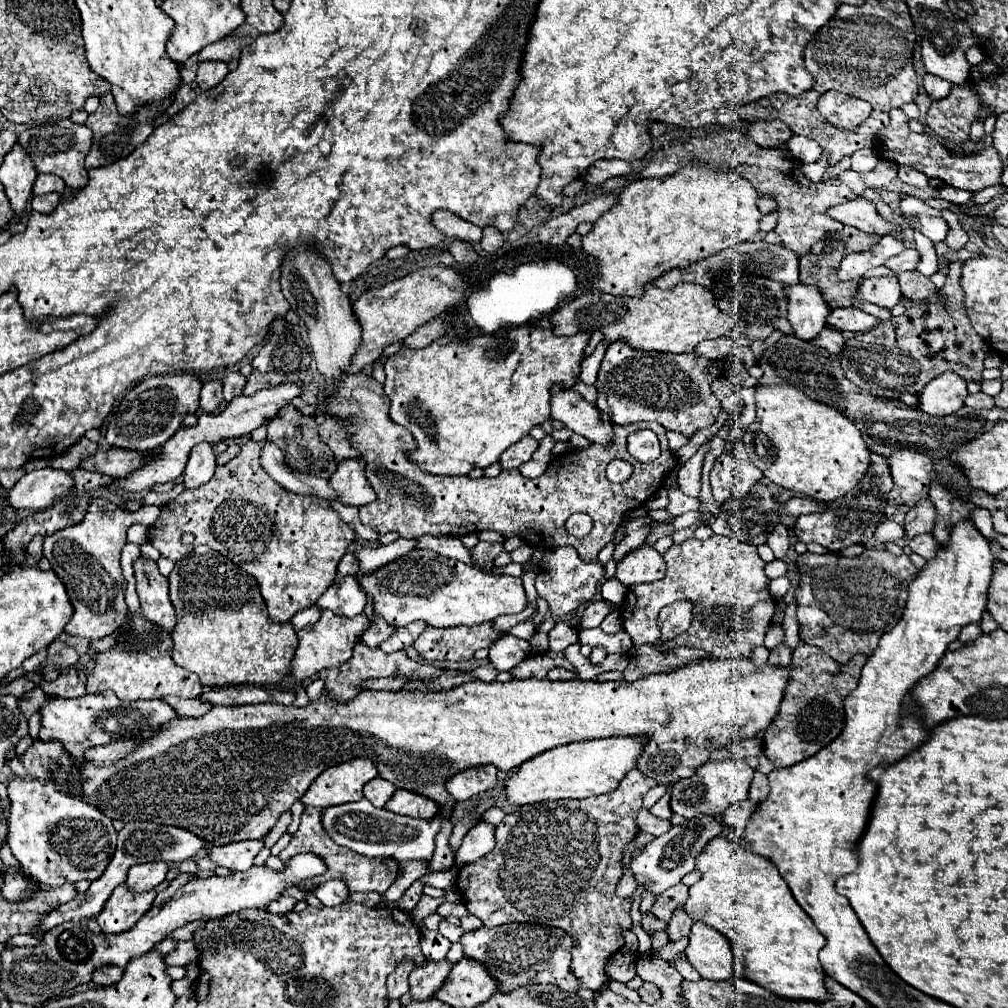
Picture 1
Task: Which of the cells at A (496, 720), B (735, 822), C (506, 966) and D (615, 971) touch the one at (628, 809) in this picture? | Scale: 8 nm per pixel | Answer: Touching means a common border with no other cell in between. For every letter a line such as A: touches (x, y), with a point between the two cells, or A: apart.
A: touches (647, 776)
B: apart
C: touches (551, 926)
D: touches (607, 961)

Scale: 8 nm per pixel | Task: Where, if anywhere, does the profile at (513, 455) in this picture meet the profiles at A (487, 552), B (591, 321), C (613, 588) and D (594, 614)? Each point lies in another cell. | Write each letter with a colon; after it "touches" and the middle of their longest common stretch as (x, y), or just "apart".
A: apart
B: apart
C: apart
D: apart

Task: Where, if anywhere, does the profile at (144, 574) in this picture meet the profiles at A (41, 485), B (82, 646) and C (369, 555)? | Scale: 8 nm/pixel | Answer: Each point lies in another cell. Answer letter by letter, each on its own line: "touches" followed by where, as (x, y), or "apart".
A: apart
B: apart
C: apart

